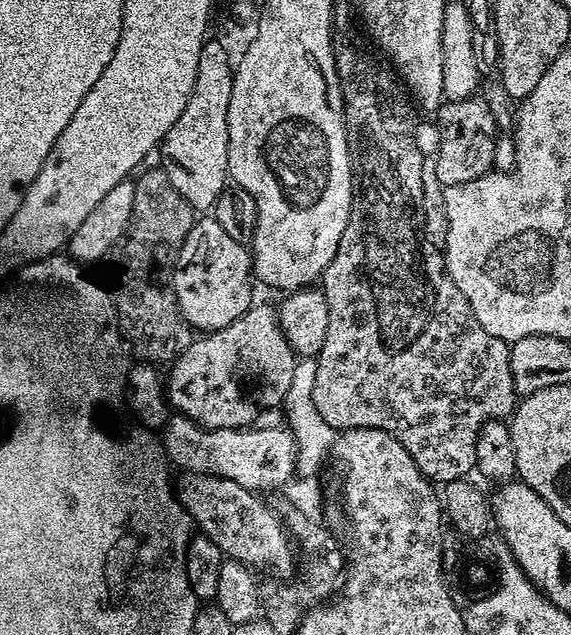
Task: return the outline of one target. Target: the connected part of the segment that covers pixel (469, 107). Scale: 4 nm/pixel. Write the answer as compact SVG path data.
M480 96L465 98L459 102L443 101L436 111L438 117L438 152L436 171L444 187L468 184L480 176L491 173L494 153L498 146L494 137L500 134L488 106Z

